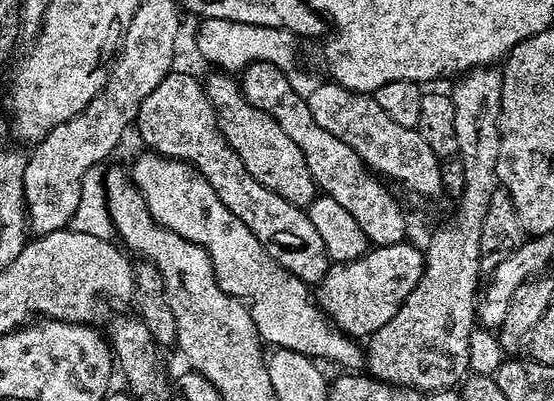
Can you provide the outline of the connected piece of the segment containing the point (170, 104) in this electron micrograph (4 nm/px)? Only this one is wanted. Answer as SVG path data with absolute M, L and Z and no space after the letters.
M172 70L161 85L157 85L157 89L141 101L134 126L139 127L139 135L147 146L144 148L153 149L154 154L163 155L166 159L180 159L201 172L205 181L213 185L217 197L221 197L221 201L238 219L245 221L253 237L261 241L273 259L301 282L318 284L329 266L321 233L313 229L313 221L309 221L304 208L295 207L285 201L285 197L277 197L277 193L265 189L265 185L258 183L249 169L241 165L241 157L233 153L229 141L225 141L217 125L215 110L204 84L179 70Z

